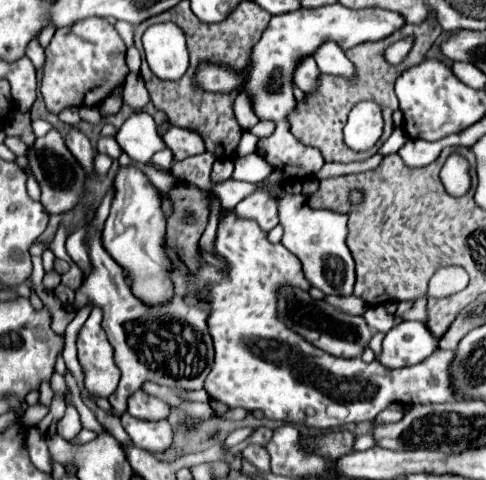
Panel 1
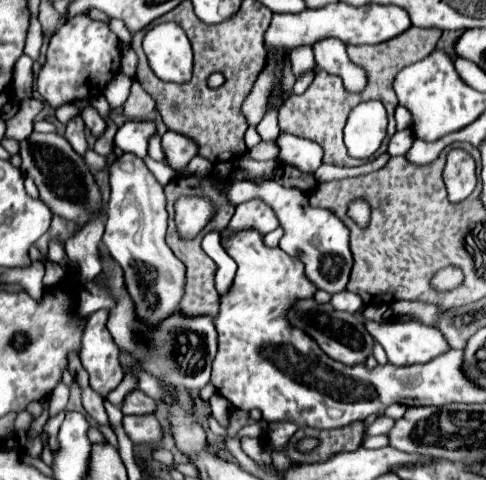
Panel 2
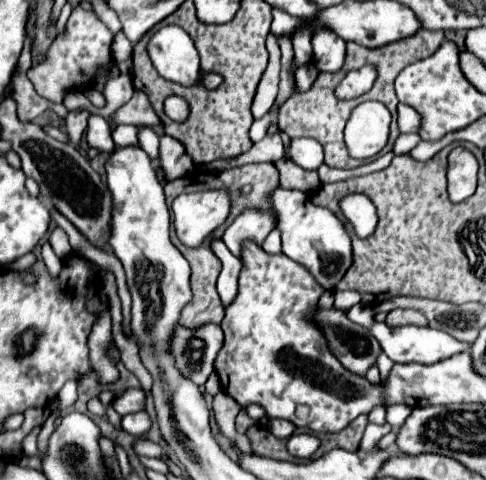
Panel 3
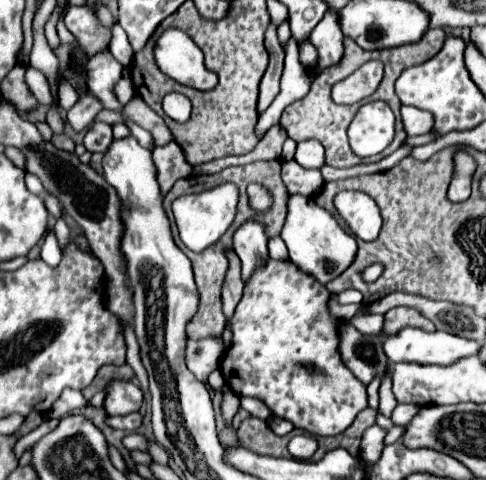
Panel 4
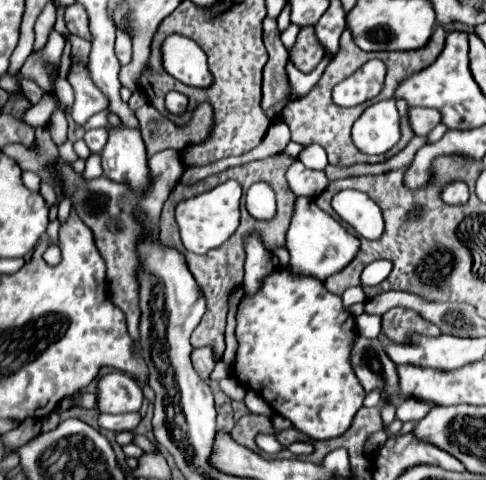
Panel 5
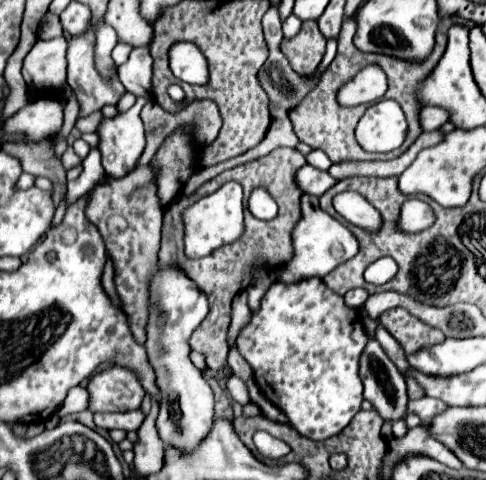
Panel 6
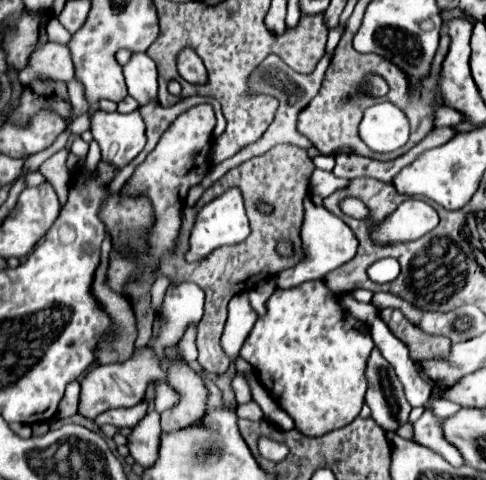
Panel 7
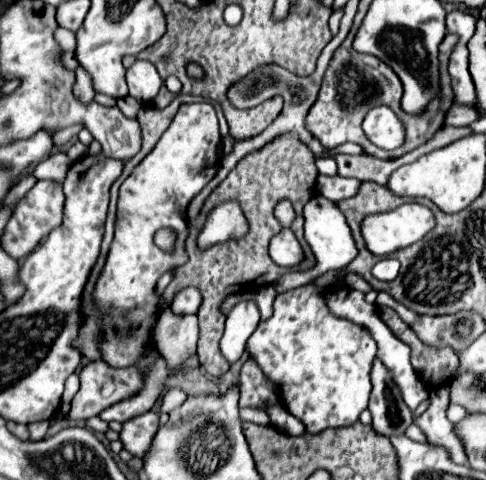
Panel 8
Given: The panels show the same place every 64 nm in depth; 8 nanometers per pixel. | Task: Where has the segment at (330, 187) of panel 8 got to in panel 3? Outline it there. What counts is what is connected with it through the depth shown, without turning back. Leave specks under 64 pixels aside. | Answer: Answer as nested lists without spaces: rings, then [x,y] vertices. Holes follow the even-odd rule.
[[[288,158],[278,160],[276,168],[280,172],[280,186],[282,188],[300,190],[304,194],[314,194],[322,184],[316,170],[304,170],[298,164],[292,164],[292,160],[288,160]]]

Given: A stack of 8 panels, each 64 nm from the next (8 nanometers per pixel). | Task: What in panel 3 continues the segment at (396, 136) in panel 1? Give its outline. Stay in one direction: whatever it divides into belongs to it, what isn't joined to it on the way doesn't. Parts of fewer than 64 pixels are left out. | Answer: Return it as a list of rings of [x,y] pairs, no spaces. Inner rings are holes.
[[[402,134],[402,136],[398,136],[398,140],[394,144],[394,152],[396,154],[408,154],[420,140],[422,140],[420,134]]]

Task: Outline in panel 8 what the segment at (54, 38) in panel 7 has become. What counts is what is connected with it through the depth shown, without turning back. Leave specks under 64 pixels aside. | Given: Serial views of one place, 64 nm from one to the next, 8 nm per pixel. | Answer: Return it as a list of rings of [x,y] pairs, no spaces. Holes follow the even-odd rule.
[[[58,28],[58,30],[56,30],[56,41],[63,50],[72,53],[75,52],[77,43],[74,32],[68,32],[68,30],[64,30],[64,28]]]

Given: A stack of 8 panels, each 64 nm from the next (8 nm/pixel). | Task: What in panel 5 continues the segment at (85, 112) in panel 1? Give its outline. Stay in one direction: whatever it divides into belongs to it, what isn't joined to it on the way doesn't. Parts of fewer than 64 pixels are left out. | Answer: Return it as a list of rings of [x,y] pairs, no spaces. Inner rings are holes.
[[[98,128],[98,130],[88,130],[84,134],[84,142],[88,144],[88,148],[92,152],[102,152],[104,144],[106,144],[106,128]]]

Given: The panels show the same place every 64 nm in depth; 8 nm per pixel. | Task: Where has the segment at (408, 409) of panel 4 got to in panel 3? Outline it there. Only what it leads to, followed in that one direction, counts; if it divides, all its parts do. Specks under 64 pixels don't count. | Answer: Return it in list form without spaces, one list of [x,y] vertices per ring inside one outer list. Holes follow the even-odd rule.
[[[400,404],[400,406],[388,406],[388,410],[386,410],[388,414],[386,414],[386,420],[388,420],[388,424],[392,426],[392,428],[400,428],[402,424],[404,424],[404,420],[406,420],[406,416],[412,412],[412,408],[408,408],[408,406],[404,406],[404,404]]]

